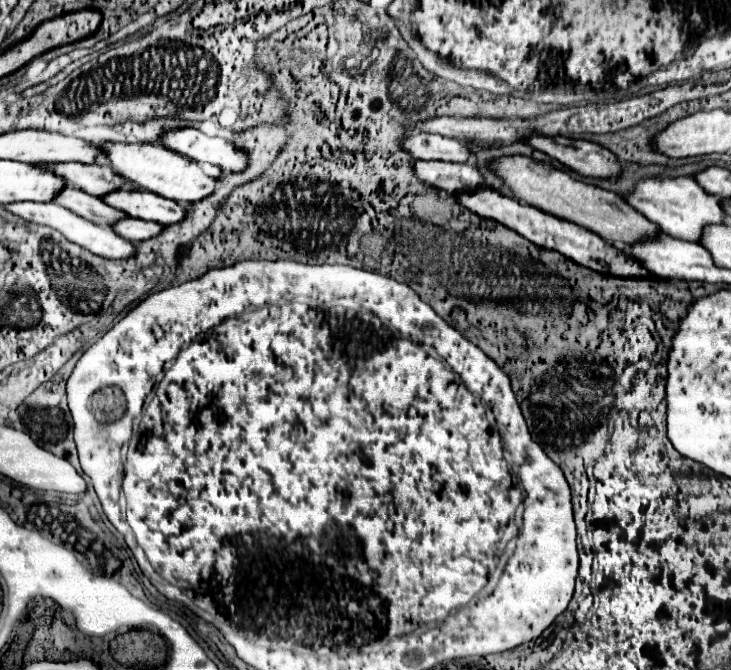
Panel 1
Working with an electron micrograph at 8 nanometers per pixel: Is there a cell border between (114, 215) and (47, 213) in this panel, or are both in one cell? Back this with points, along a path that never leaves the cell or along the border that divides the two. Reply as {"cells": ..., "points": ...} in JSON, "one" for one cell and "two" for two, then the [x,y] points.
{"cells":"two","points":[[55,203],[94,224],[101,227],[111,227]]}

